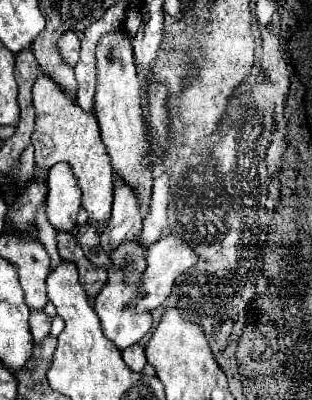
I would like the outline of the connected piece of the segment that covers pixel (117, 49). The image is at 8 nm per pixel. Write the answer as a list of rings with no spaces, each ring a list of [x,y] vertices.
[[[111,30],[107,32],[99,44],[97,44],[97,90],[95,90],[95,104],[93,104],[93,112],[97,116],[99,128],[101,128],[101,138],[103,144],[109,150],[109,158],[111,158],[111,166],[113,170],[123,176],[123,180],[127,184],[133,186],[133,190],[139,196],[141,202],[141,214],[147,214],[147,202],[151,198],[151,186],[153,186],[153,176],[151,176],[151,168],[149,168],[149,160],[147,160],[147,142],[145,142],[145,124],[143,124],[143,112],[141,112],[141,96],[139,96],[139,76],[135,70],[135,58],[133,58],[133,46],[131,46],[131,38],[123,32],[123,30]]]

